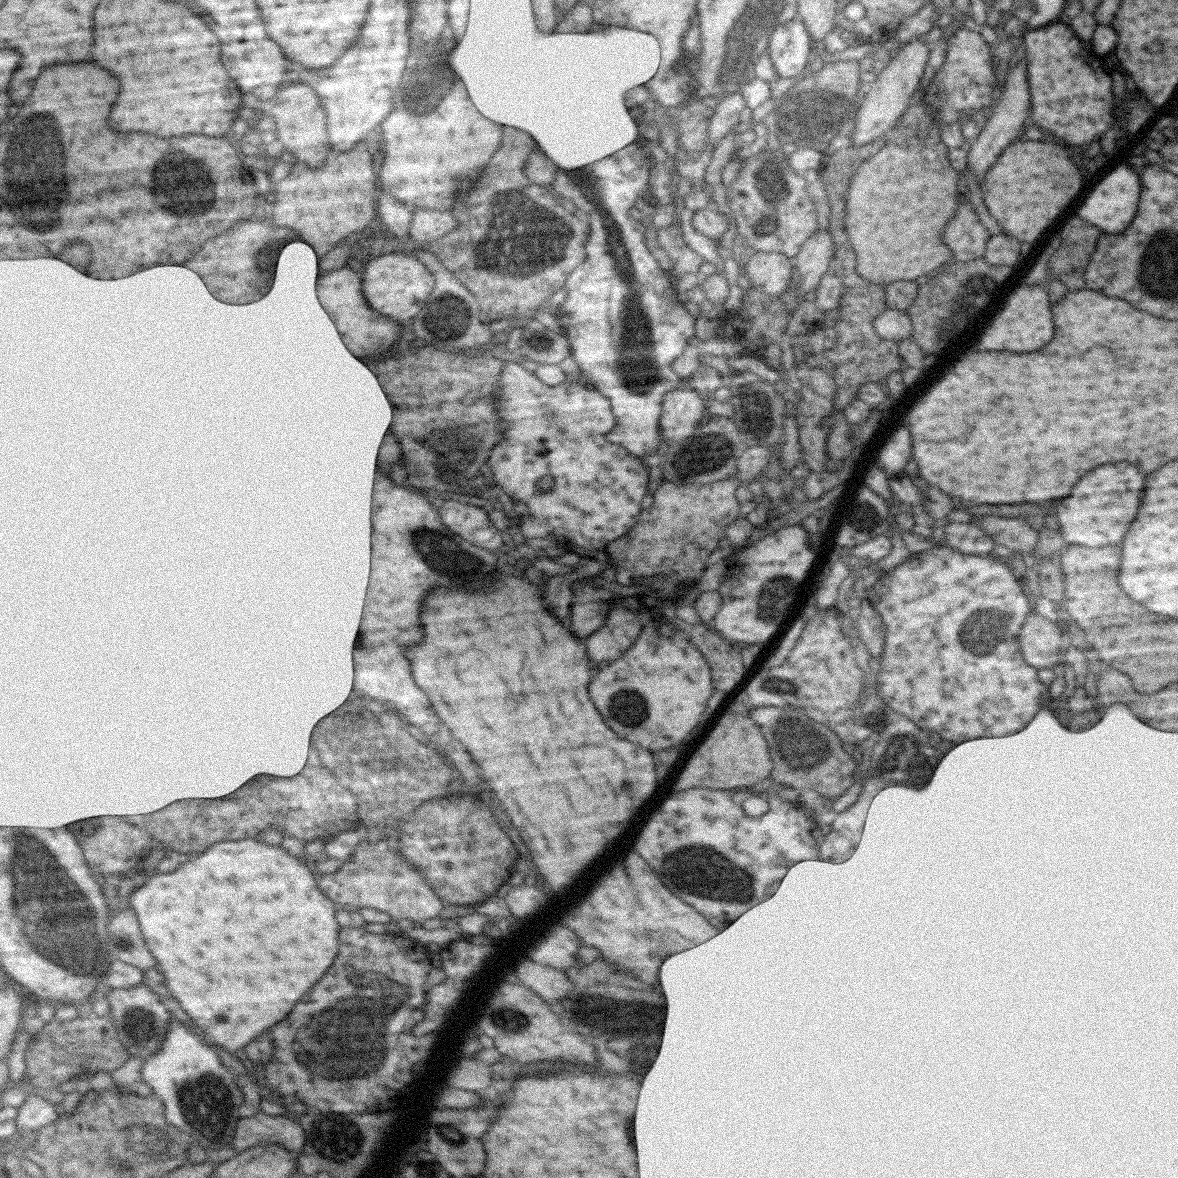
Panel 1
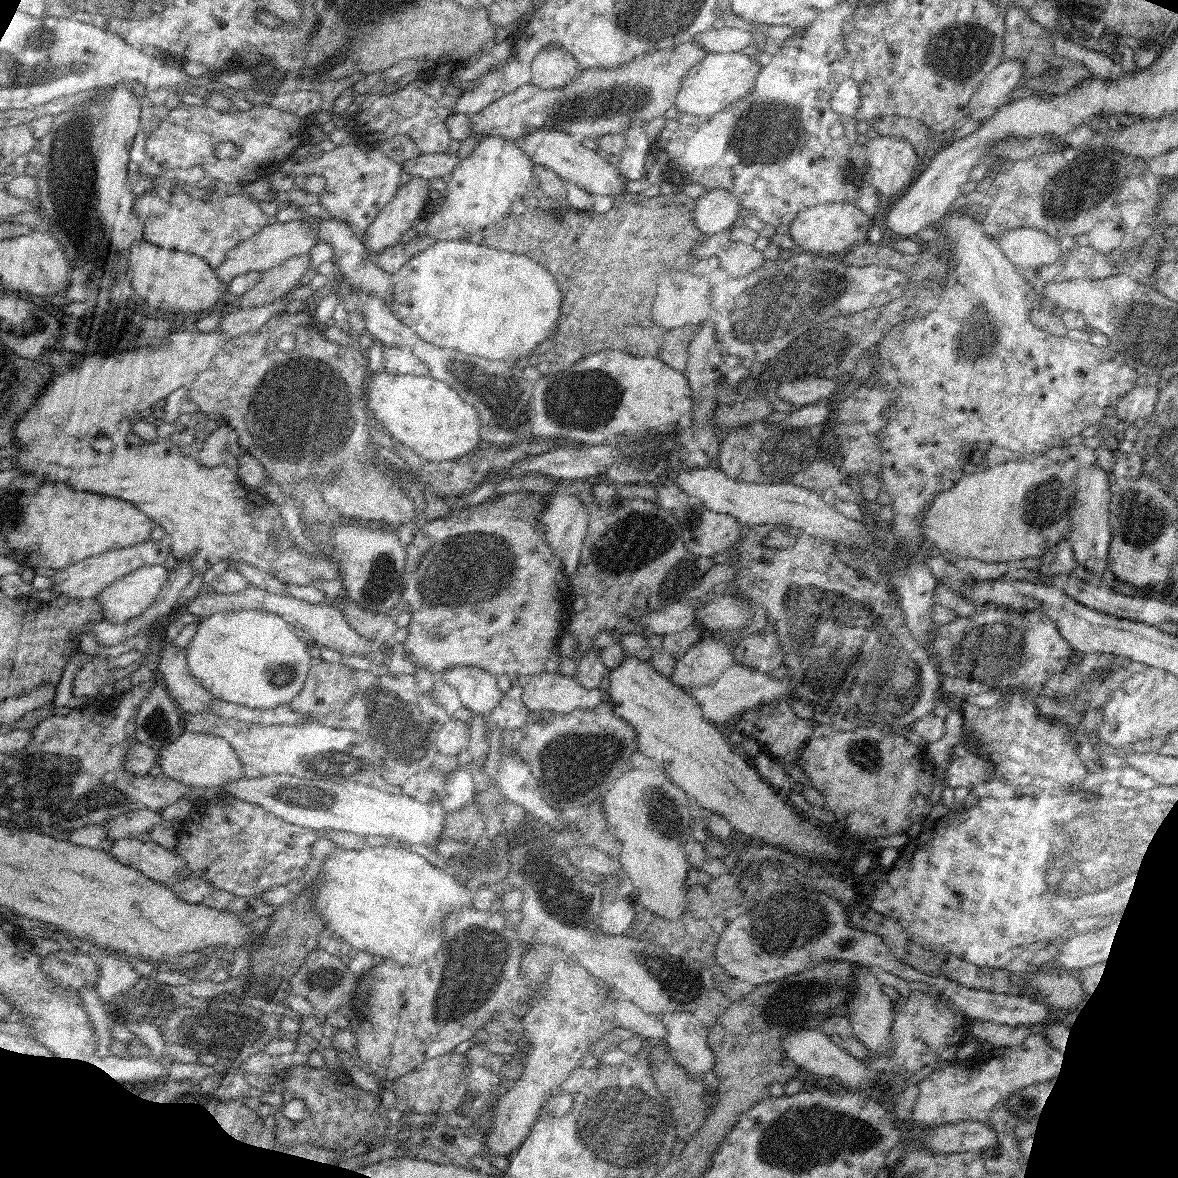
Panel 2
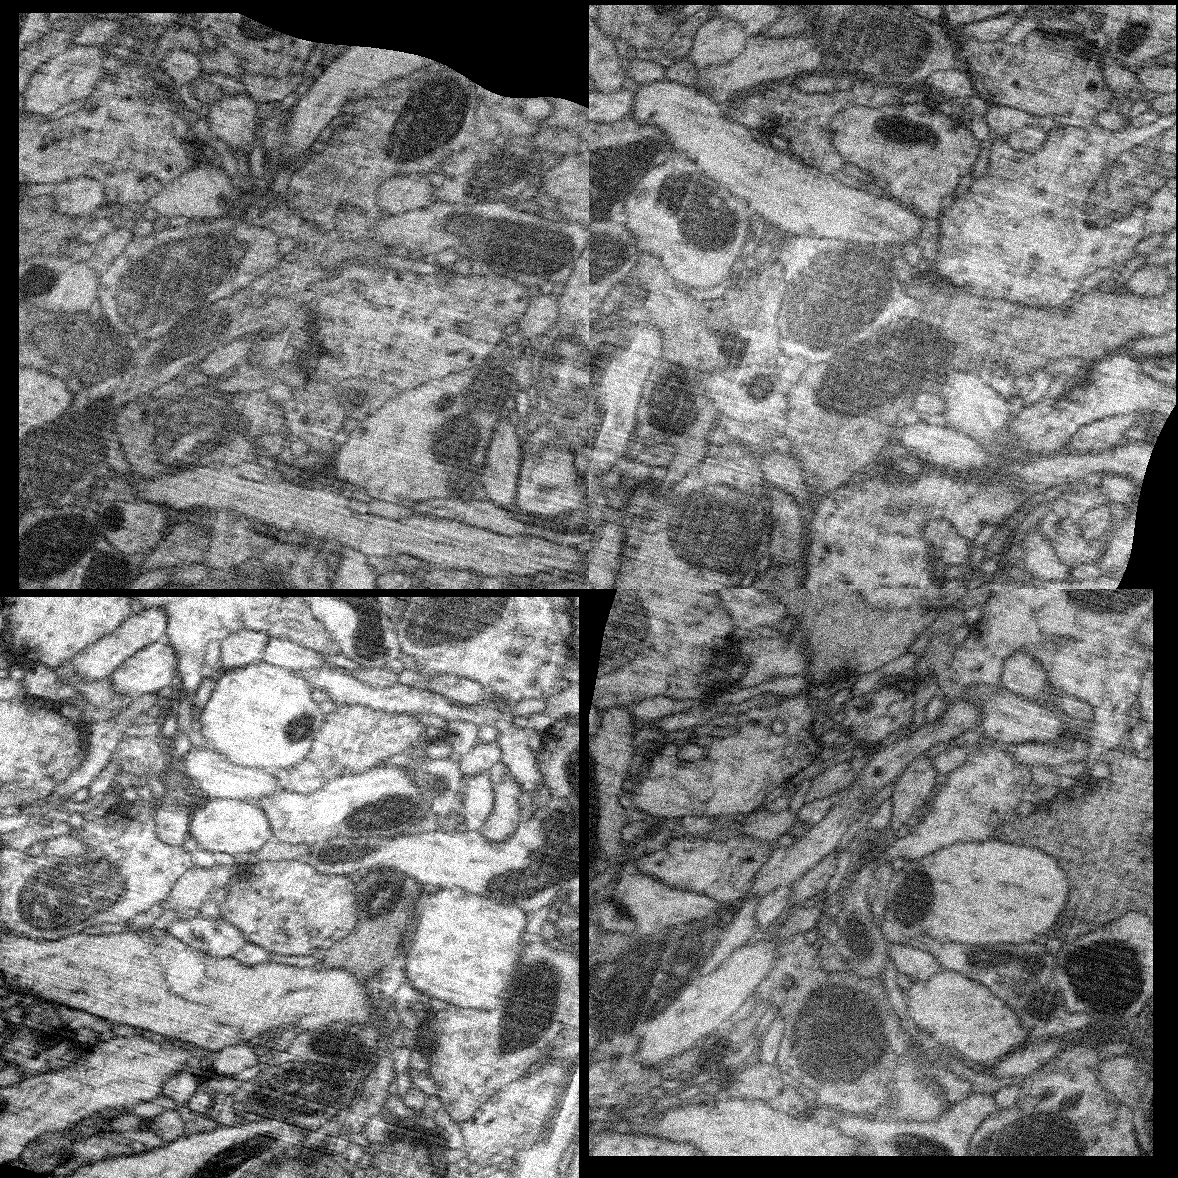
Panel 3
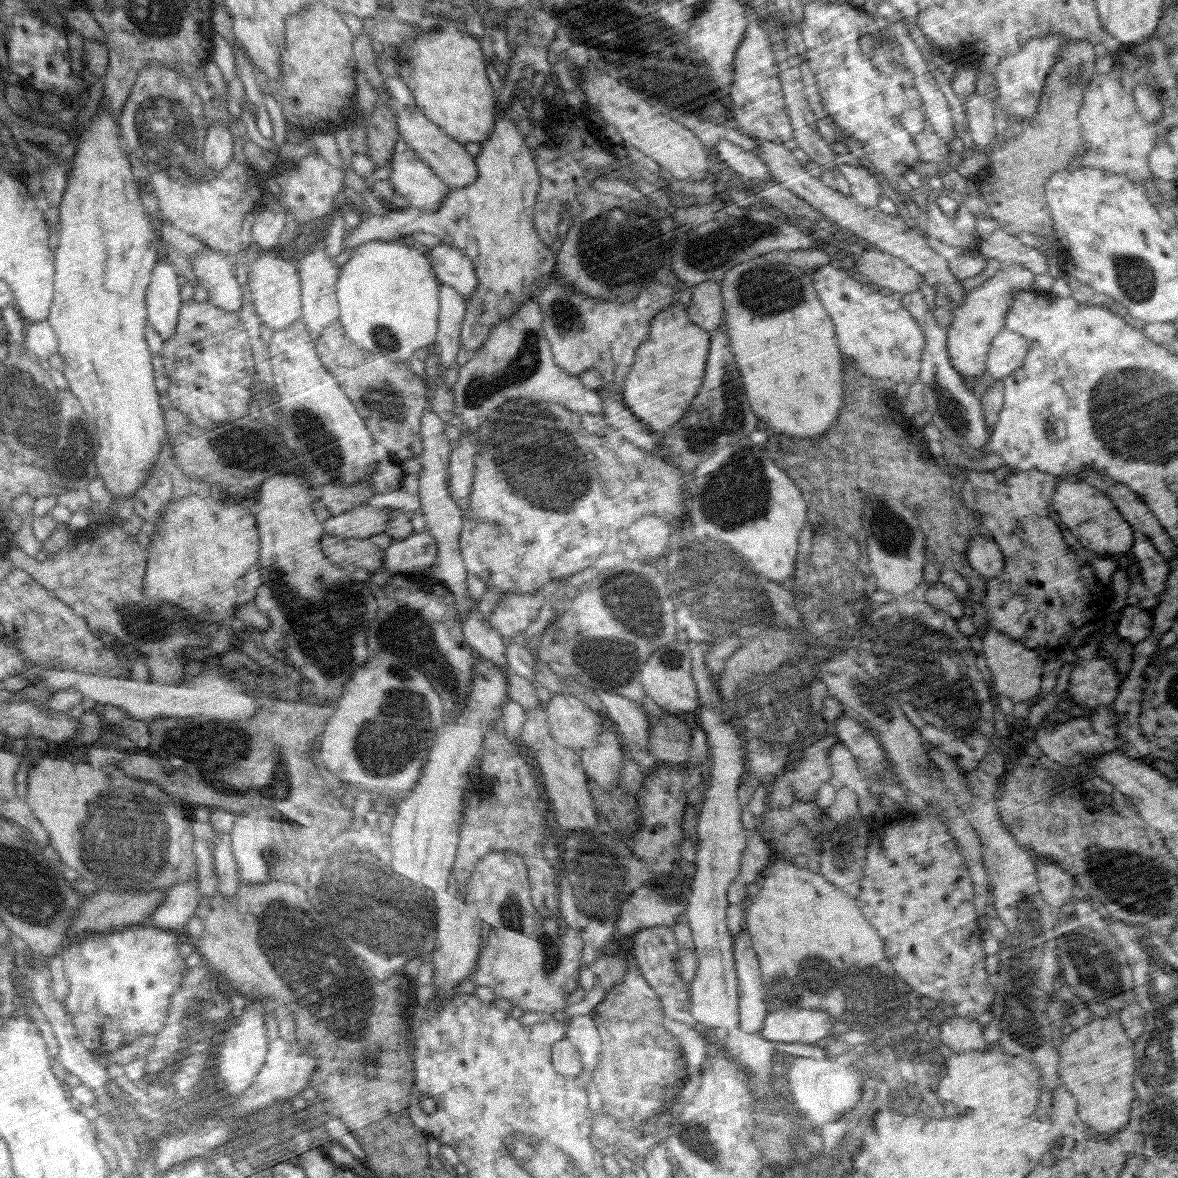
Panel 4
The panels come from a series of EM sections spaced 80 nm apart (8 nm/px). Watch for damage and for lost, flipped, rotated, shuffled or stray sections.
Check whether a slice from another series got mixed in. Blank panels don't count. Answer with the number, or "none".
1

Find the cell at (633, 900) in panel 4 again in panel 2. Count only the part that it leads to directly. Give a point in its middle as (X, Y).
(977, 369)

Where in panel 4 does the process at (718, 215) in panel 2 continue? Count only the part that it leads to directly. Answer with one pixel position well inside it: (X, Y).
(986, 558)

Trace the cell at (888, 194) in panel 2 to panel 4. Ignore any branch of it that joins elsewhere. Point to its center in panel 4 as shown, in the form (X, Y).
(1093, 683)

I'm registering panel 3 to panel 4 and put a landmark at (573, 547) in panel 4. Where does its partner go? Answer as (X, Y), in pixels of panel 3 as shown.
(1120, 1146)

